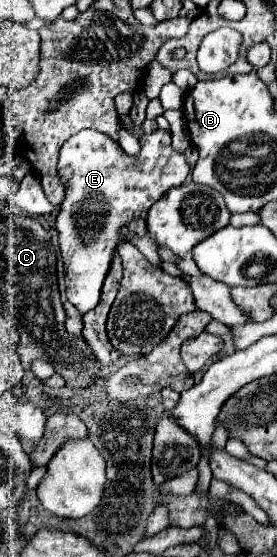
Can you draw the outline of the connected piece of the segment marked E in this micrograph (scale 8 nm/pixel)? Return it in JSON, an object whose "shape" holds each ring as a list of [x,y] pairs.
{"shape":[[[90,129],[72,135],[62,145],[58,175],[66,187],[66,195],[56,217],[56,231],[66,273],[66,297],[80,313],[98,305],[102,283],[120,243],[120,229],[128,227],[132,219],[146,219],[148,209],[168,189],[180,187],[188,173],[190,165],[184,153],[172,147],[170,131],[166,129],[142,135],[136,155],[128,155],[118,141]]]}

